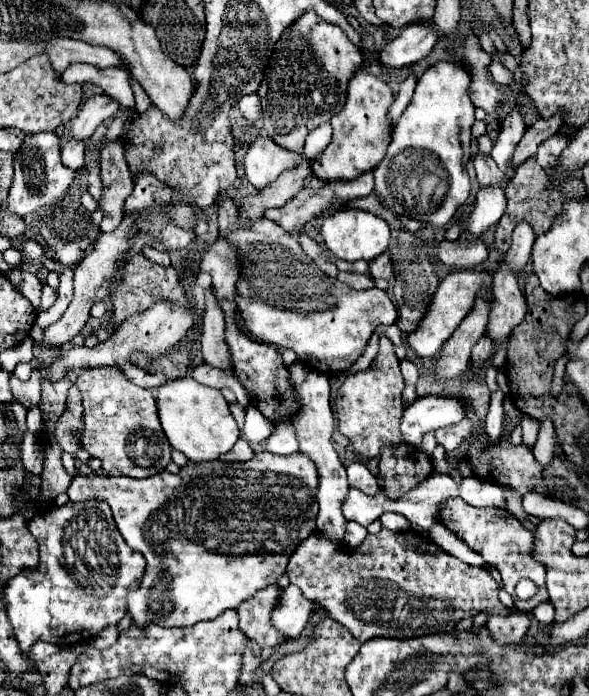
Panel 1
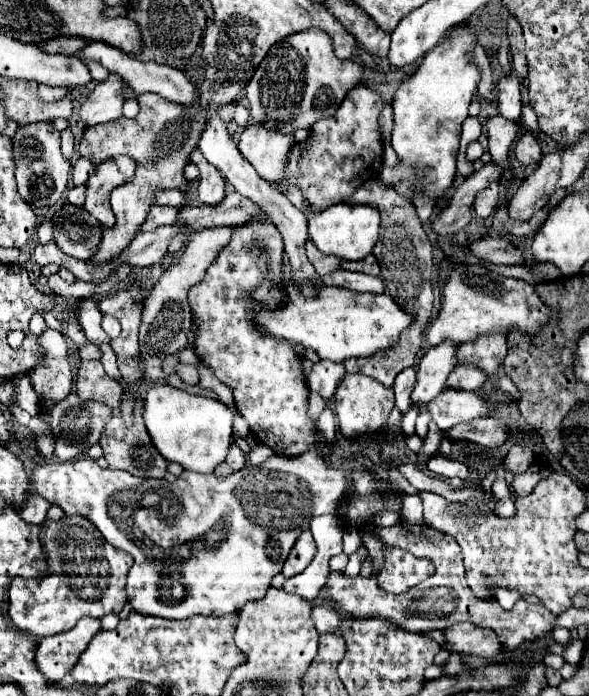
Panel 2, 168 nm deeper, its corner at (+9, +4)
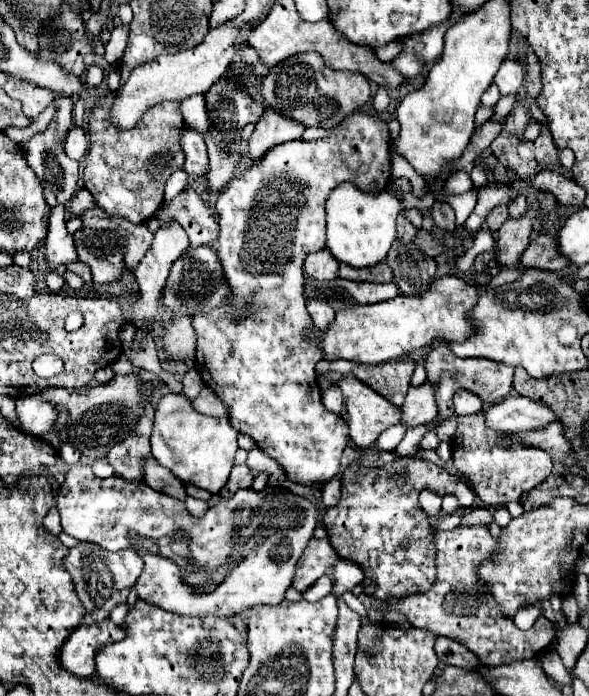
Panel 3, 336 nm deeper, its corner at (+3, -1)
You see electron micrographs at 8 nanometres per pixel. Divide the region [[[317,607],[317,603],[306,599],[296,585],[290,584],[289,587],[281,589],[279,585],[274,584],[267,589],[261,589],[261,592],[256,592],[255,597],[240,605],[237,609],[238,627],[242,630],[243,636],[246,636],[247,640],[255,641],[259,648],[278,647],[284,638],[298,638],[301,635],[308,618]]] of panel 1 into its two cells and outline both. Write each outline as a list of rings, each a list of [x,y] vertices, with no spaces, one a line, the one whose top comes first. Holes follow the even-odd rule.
[[[274,584],[267,589],[256,592],[255,597],[237,609],[239,629],[247,640],[255,641],[259,648],[278,647],[284,641],[284,634],[273,625],[271,614],[279,606],[282,589]]]
[[[296,585],[282,589],[279,606],[271,614],[273,625],[287,638],[299,637],[317,603],[303,596]]]

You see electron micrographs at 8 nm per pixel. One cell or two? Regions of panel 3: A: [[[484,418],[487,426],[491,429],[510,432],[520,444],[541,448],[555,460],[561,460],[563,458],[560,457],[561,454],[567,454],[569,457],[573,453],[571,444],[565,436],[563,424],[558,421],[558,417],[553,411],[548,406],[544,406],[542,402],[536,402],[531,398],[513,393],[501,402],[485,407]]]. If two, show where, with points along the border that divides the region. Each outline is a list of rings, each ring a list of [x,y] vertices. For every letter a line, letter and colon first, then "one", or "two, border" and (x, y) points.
A: two, border (557, 421), (549, 423), (543, 429), (519, 431), (513, 434)

